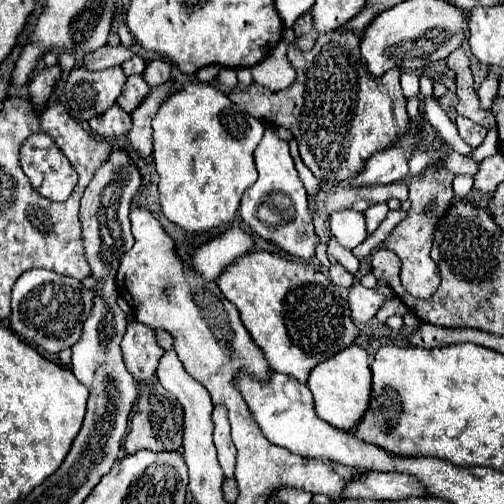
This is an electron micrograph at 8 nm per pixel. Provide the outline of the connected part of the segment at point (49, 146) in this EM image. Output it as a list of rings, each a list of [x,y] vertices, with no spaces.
[[[36,131],[24,141],[24,145],[20,147],[20,167],[26,173],[26,177],[30,179],[32,187],[50,201],[68,199],[78,181],[78,175],[74,167],[70,165],[70,161],[66,159],[66,155],[56,147],[56,141],[44,131]]]

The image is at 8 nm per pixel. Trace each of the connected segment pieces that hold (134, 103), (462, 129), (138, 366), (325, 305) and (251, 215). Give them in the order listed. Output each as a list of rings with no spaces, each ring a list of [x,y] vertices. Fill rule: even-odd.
[[[130,75],[126,79],[126,85],[124,85],[124,91],[118,99],[118,105],[126,111],[126,113],[132,113],[150,93],[150,87],[146,85],[144,77],[142,75]]]
[[[456,117],[456,127],[458,127],[458,133],[460,133],[460,137],[468,143],[468,145],[472,145],[472,147],[478,147],[482,141],[484,141],[484,137],[486,137],[486,129],[482,127],[482,125],[478,125],[478,123],[474,123],[474,121],[470,121],[470,119],[466,119],[466,117]]]
[[[132,321],[126,327],[122,339],[122,353],[128,371],[136,381],[146,381],[156,373],[158,361],[164,355],[164,349],[156,341],[156,333],[140,321]]]
[[[250,251],[230,263],[216,281],[224,297],[240,311],[240,319],[248,329],[254,343],[264,351],[272,371],[286,373],[296,377],[300,383],[306,383],[308,373],[322,363],[324,359],[336,355],[344,347],[352,345],[358,337],[358,327],[352,323],[348,307],[348,289],[334,285],[324,273],[320,273],[312,263],[290,261],[278,253],[270,251]]]
[[[264,125],[264,127],[266,127],[264,137],[254,151],[258,181],[252,187],[248,187],[248,191],[244,191],[244,195],[242,195],[240,217],[262,239],[276,243],[280,249],[284,249],[286,253],[290,253],[294,257],[312,259],[318,237],[314,233],[312,217],[308,215],[308,207],[306,207],[308,201],[306,201],[304,185],[294,167],[294,159],[288,151],[288,143],[276,135],[272,125]],[[266,209],[270,209],[274,215],[278,215],[280,221],[270,223],[268,217],[262,213]]]

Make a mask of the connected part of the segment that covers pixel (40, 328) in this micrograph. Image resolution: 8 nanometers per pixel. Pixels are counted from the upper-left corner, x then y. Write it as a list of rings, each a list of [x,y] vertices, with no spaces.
[[[30,269],[18,277],[12,289],[12,315],[10,329],[28,345],[42,353],[58,355],[62,349],[80,341],[84,319],[92,311],[94,289],[86,289],[82,281],[64,277],[48,269]]]

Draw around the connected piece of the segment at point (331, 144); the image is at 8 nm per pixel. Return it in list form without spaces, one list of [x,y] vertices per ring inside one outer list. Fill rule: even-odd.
[[[334,29],[330,33],[320,33],[310,51],[300,51],[294,39],[288,45],[286,57],[294,65],[298,77],[288,89],[270,91],[264,85],[252,83],[248,87],[236,87],[228,95],[230,101],[244,109],[248,115],[290,129],[294,133],[294,139],[298,141],[304,165],[322,183],[338,183],[344,179],[352,179],[356,173],[364,169],[368,157],[372,157],[376,151],[390,147],[396,141],[396,137],[410,127],[410,119],[406,113],[406,97],[400,89],[400,69],[394,67],[379,78],[368,73],[360,57],[360,39],[362,37],[352,31]]]

